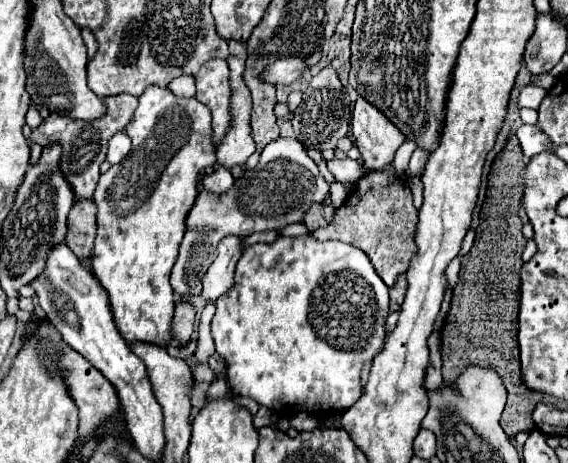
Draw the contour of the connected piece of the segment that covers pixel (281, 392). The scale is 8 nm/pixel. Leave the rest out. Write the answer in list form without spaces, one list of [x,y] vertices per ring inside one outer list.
[[[311,234],[299,236],[299,238],[283,238],[279,236],[271,244],[253,244],[249,246],[241,260],[237,262],[235,270],[235,286],[217,300],[217,312],[211,320],[211,336],[215,342],[217,352],[227,364],[227,378],[229,384],[239,392],[239,396],[249,396],[257,404],[267,406],[275,412],[281,414],[297,414],[297,412],[311,412],[311,414],[323,414],[323,412],[333,412],[333,410],[343,410],[351,408],[351,404],[361,396],[361,368],[367,360],[373,360],[377,352],[381,352],[383,342],[385,342],[385,320],[389,316],[389,288],[385,282],[377,276],[373,264],[365,256],[365,252],[345,244],[345,242],[319,242]]]

